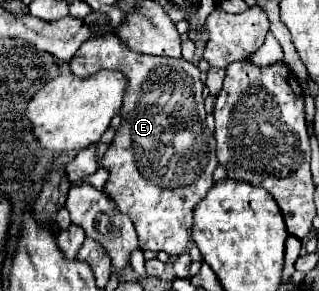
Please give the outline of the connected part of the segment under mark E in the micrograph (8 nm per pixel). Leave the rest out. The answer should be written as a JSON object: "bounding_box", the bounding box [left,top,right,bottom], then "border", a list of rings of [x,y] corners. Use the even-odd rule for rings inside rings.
{"bounding_box":[69,33,217,259],"border":[[[113,33],[85,41],[69,65],[77,77],[89,77],[99,69],[117,69],[129,77],[129,87],[125,91],[121,107],[123,125],[117,129],[113,143],[101,159],[101,165],[109,169],[109,181],[105,183],[103,191],[117,203],[117,209],[121,213],[127,213],[131,217],[139,235],[139,249],[165,251],[171,259],[177,257],[187,247],[187,233],[193,223],[193,207],[213,187],[213,171],[217,167],[215,137],[205,125],[205,109],[201,97],[203,83],[199,79],[197,65],[189,61],[177,61],[173,57],[151,57],[135,53],[127,49],[127,45],[123,45],[123,41],[119,41],[119,37]]]}

